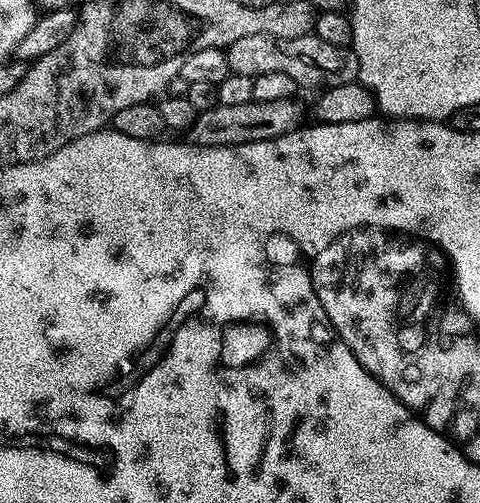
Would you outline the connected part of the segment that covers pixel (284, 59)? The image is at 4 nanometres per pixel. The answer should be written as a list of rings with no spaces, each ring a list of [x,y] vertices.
[[[255,33],[255,37],[239,37],[225,51],[230,72],[234,75],[258,75],[259,73],[287,73],[287,77],[295,77],[298,88],[338,87],[347,85],[357,79],[359,61],[352,46],[340,47],[323,41],[314,33],[303,37],[280,39],[263,33]]]

